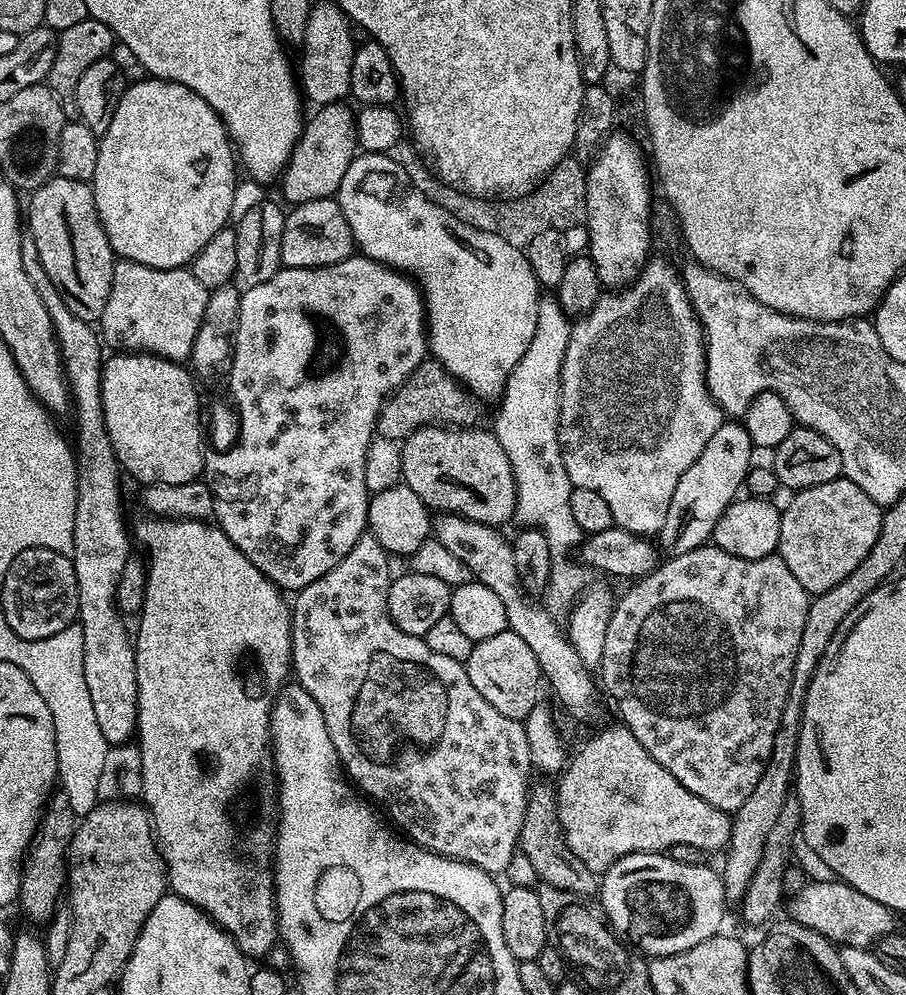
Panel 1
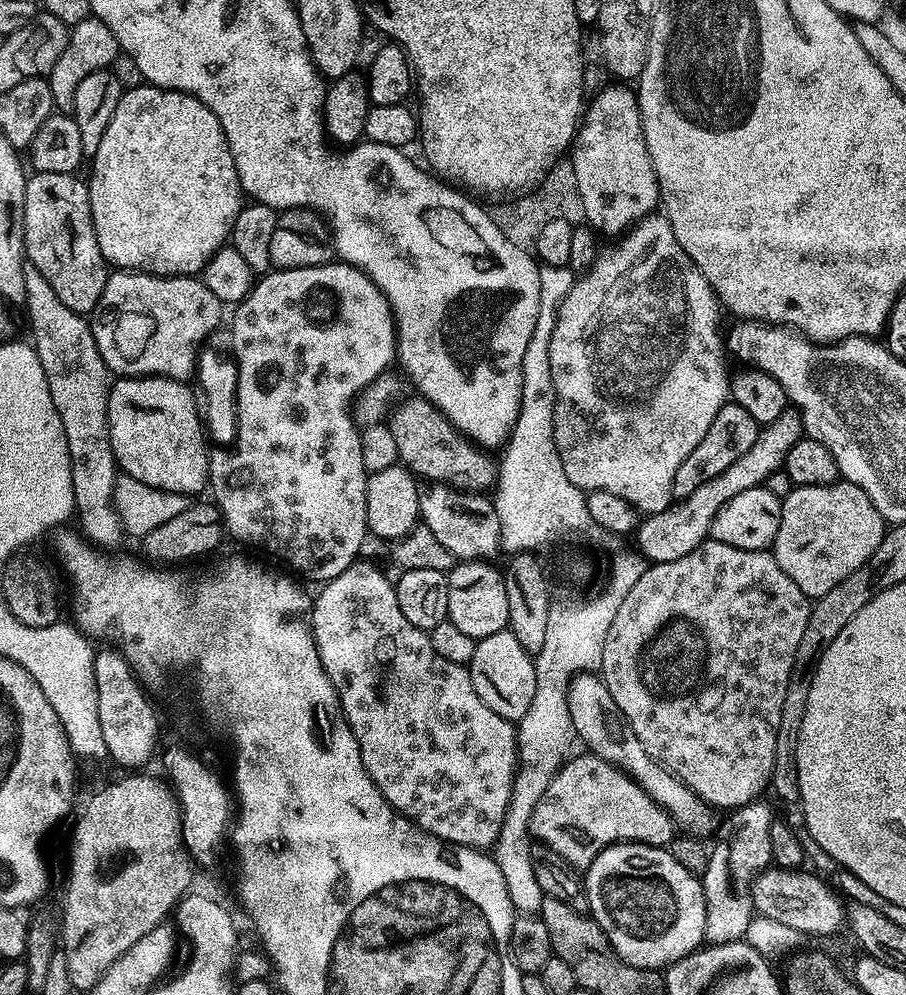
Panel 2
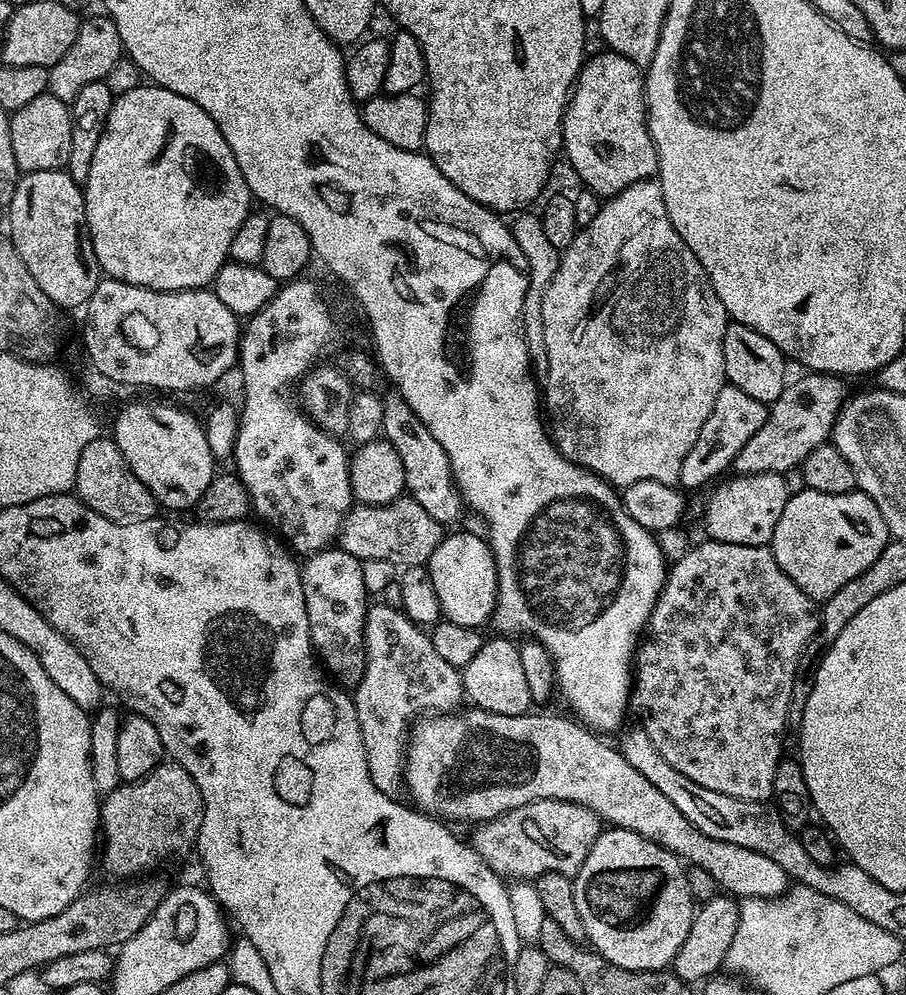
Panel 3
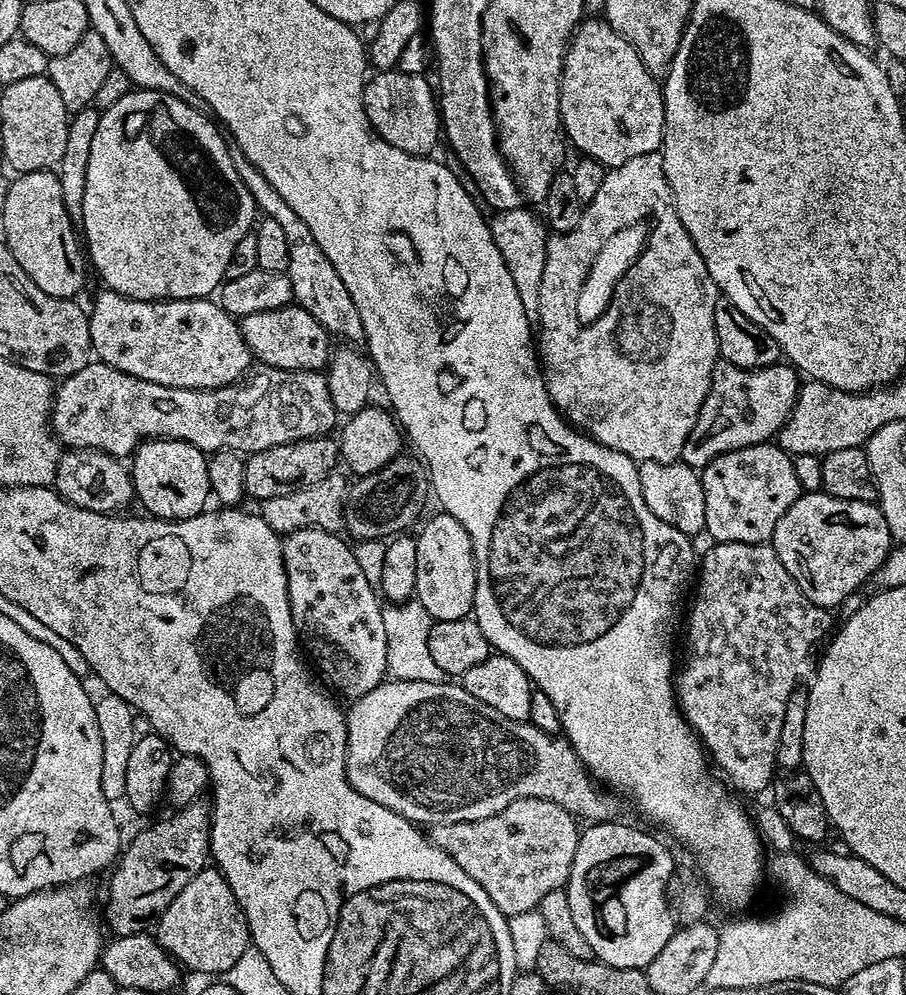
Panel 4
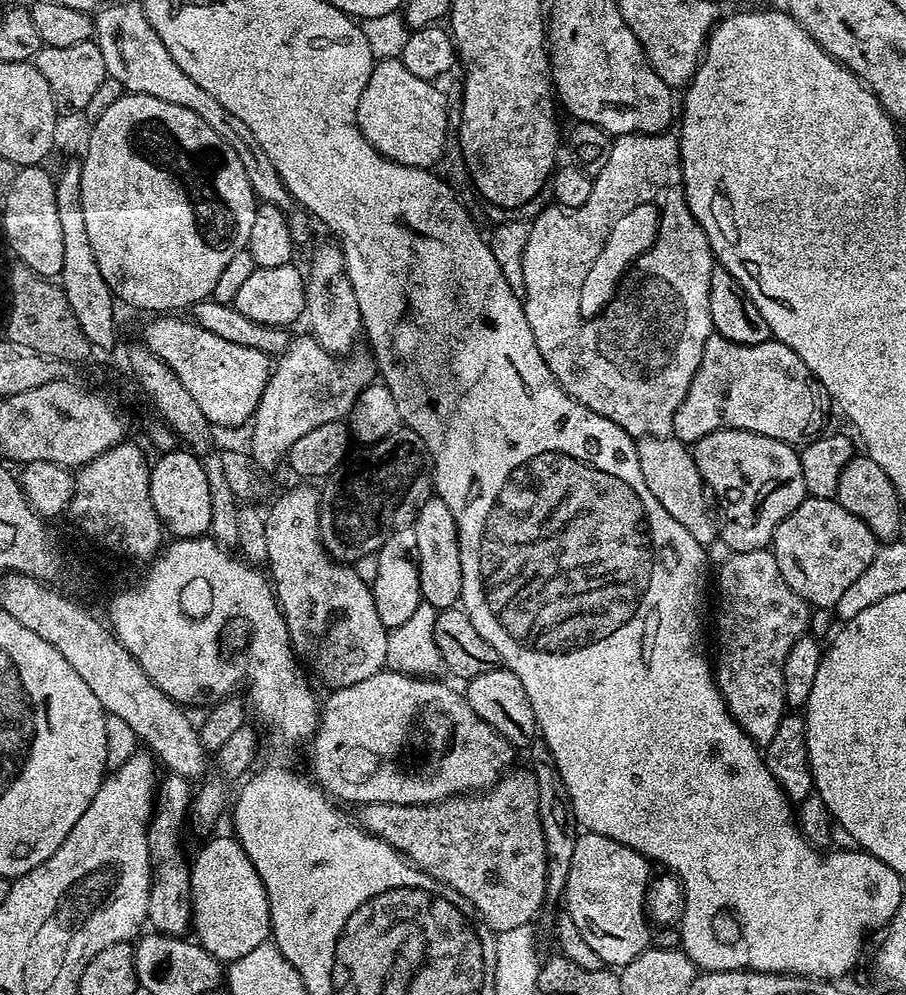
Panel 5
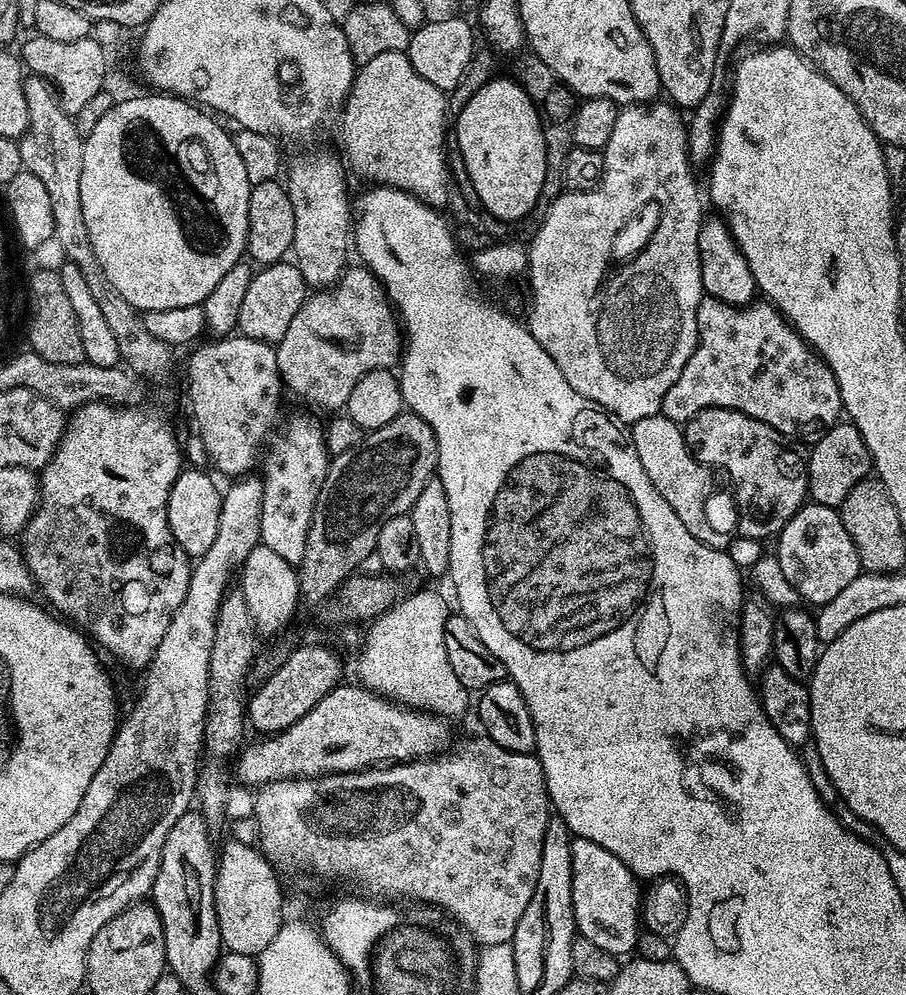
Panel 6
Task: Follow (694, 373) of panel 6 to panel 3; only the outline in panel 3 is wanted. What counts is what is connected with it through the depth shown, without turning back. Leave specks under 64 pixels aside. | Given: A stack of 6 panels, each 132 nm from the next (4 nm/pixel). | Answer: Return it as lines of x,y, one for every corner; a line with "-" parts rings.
725,383
718,394
718,402
714,402
714,410
710,410
710,418
706,418
706,426
702,426
698,434
698,442
690,446
690,454
686,454
682,462
679,487
684,490
700,488
703,484
711,485
717,478
723,477
723,472
733,467
742,446
746,446
746,442
754,438
758,426
766,422
768,410
769,405
758,402
758,398
750,398
750,394
742,394
742,390

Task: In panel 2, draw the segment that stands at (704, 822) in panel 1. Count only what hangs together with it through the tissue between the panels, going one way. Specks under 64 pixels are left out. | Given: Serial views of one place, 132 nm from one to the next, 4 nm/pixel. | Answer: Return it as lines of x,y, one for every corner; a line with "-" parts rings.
591,754
573,755
564,767
556,773
555,778
546,786
546,794
534,806
531,835
539,843
544,844
554,854
562,857
566,863
577,870
586,870
594,862
594,858
611,844
649,844
655,848
663,848
673,839
674,821
662,806
658,806
626,773
614,767
610,762

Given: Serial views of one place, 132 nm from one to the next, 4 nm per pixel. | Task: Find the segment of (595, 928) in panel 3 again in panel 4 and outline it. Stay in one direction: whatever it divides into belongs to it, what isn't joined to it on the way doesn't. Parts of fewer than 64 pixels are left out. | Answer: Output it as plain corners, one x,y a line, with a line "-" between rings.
592,822
581,831
578,850
574,850
574,862
570,866
566,887
570,898
570,911
574,914
574,923
578,925
578,930
582,930
582,934
586,937
586,942
590,942
593,957
597,960
603,960
605,964
610,966
644,970
647,969
650,962
654,962
654,958
658,958
658,953
662,950
662,946
666,946
666,942
670,942
670,938
675,934
678,927
674,908
670,903
670,885
674,880
674,863
672,864
672,856
668,853
668,848
662,841
655,840
650,833
643,832
640,828
631,828
628,824
620,823

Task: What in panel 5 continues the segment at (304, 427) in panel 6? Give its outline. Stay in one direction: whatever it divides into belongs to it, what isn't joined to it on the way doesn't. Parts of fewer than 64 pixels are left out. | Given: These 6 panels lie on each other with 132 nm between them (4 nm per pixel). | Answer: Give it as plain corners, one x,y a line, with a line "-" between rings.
300,482
297,488
282,493
272,509
267,509
264,518
268,555
266,568
276,598
283,605
284,621
288,634
292,637
293,652
306,668
308,663
307,671
313,677
316,675
322,683
329,684
329,689
335,690
354,686
354,682
362,682
365,678
385,671
390,629
382,626
382,621
378,618
371,587
358,578
352,566
333,560
325,550
320,537
320,492
311,486
311,483

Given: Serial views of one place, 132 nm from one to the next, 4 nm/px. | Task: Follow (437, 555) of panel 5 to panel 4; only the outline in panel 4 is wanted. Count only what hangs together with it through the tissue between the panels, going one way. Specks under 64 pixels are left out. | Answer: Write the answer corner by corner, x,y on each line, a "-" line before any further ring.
437,511
437,516
425,519
419,525
420,533
415,533
418,550
418,582
414,599
426,608
427,613
437,620
462,620
473,615
476,606
476,559
474,546
470,542
470,534
466,534
466,526
458,522
450,513

